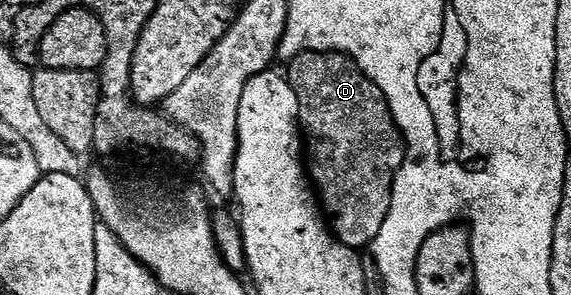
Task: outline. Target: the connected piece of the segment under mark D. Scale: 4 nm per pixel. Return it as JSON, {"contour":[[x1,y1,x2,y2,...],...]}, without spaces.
{"contour":[[306,50,301,56,290,59,288,66,291,67,285,70,285,77,293,92,297,92,305,166,321,213,337,241,351,250,362,251,377,240,377,232,381,232,389,216,395,177,407,159,403,134,385,100,385,92,365,76,363,69,349,55]]}

